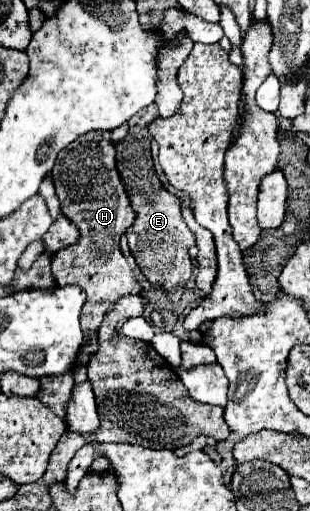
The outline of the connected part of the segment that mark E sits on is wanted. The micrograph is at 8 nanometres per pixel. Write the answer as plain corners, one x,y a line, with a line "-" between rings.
127,133
117,143
117,169
121,179
125,183
131,183
131,203
137,211
135,223
125,233
129,239
129,249
151,287
165,289
169,293
169,299
177,303
193,271
187,251
195,243
195,237
181,217
181,201
163,189
153,169
151,141
141,133

